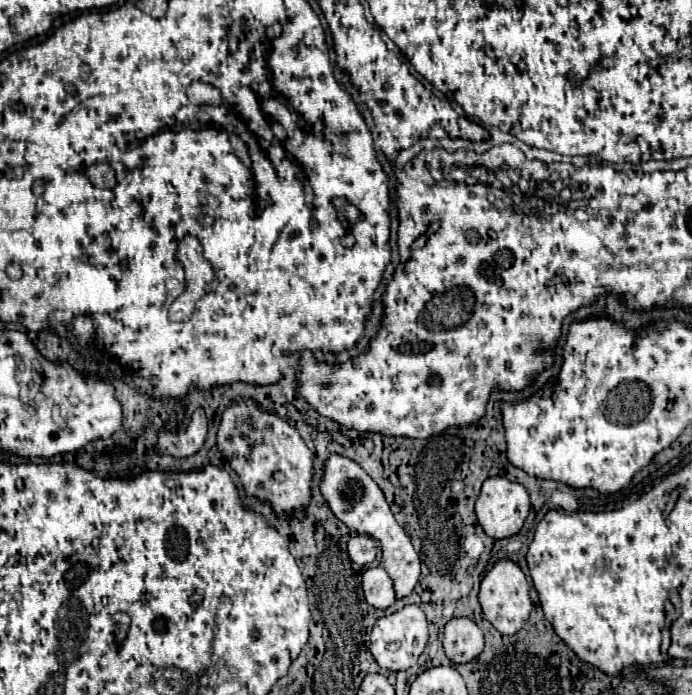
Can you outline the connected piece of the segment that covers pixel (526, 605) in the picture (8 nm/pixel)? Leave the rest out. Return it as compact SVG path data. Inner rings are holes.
M498 559L492 569L484 575L480 585L480 605L484 611L484 617L504 635L514 635L522 629L524 621L528 619L528 613L532 609L532 601L528 595L530 587L522 573L522 569L510 561L510 559Z

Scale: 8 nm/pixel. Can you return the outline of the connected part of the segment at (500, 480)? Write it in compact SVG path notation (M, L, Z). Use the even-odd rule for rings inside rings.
M488 477L476 499L476 515L486 531L494 539L516 535L524 519L530 513L528 491L504 477Z

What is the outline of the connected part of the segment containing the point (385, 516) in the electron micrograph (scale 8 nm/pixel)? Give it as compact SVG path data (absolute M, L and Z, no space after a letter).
M332 453L326 461L324 461L324 475L320 481L320 491L328 503L328 507L332 509L332 513L348 527L354 529L358 533L370 533L374 539L380 541L382 547L382 565L386 567L386 571L390 573L392 581L394 581L394 589L396 589L396 597L406 597L414 591L418 579L420 579L420 559L418 553L414 551L410 537L406 535L406 531L398 525L398 521L394 519L390 505L384 499L382 489L378 487L378 483L352 459Z

